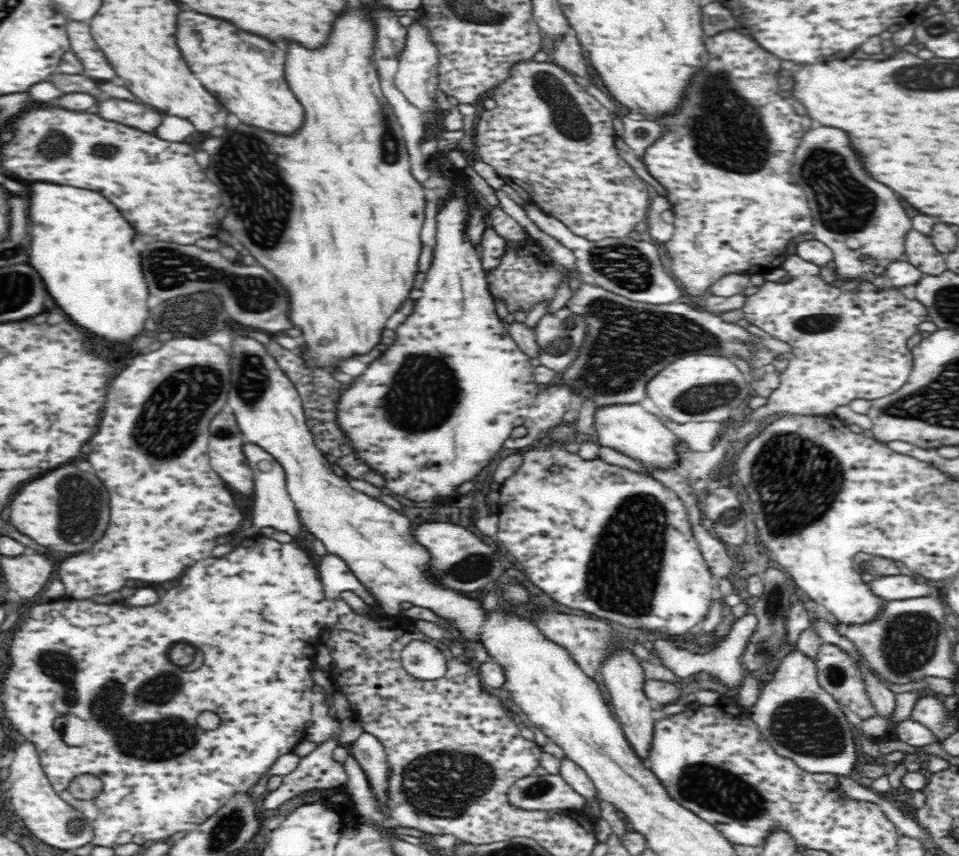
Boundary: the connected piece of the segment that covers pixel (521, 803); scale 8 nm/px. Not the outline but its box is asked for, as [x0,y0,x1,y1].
[508,775,586,813]

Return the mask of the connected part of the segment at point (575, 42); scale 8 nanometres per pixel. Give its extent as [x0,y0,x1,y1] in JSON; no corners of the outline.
[553,27,594,84]

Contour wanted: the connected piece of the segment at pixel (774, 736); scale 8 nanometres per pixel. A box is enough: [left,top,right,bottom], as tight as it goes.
[750,650,856,777]

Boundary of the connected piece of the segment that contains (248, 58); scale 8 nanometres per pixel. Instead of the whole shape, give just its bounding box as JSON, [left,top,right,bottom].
[176,10,304,134]

